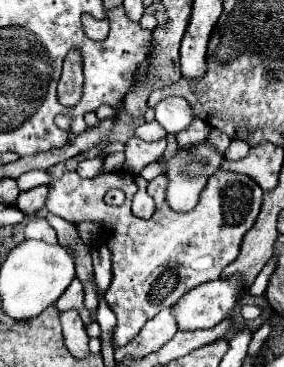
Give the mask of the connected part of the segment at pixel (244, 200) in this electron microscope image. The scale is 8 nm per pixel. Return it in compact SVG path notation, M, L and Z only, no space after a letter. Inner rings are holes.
M119 170L101 174L89 180L79 178L77 172L65 172L49 188L45 208L67 222L91 222L101 230L110 232L107 246L111 250L113 280L105 292L105 302L117 316L113 328L113 348L129 344L159 310L171 308L183 292L217 280L221 270L235 260L245 232L255 222L263 190L249 176L219 170L209 176L197 206L191 212L175 212L165 200L167 176L157 176L149 182L147 194L155 200L155 214L149 220L137 218L131 212L131 198L135 194L133 174ZM119 188L127 200L123 206L107 206L103 196L107 190Z

